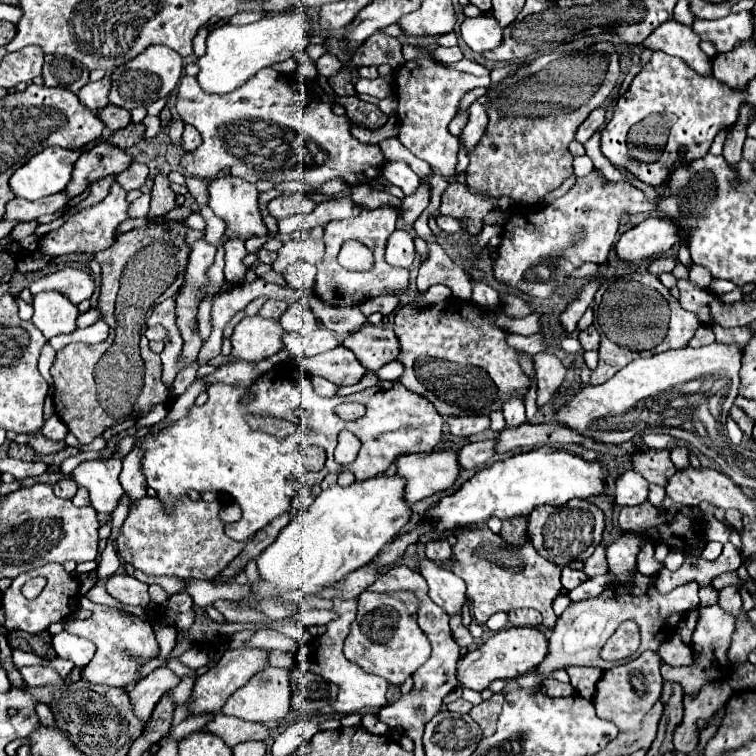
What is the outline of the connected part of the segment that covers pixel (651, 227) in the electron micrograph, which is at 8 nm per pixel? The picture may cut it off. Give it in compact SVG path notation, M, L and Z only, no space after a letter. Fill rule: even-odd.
M646 219L642 221L640 225L632 227L630 231L626 231L620 241L616 243L616 253L622 261L626 263L640 263L640 261L646 261L646 259L652 259L654 255L660 257L664 255L666 251L672 249L672 245L678 243L678 229L674 223L670 221L664 221L664 219Z

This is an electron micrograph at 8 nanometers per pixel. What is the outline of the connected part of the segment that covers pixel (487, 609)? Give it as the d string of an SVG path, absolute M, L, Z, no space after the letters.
M490 529L458 531L456 539L458 543L452 547L454 557L450 569L466 581L466 595L472 601L472 615L480 625L484 625L486 619L498 611L532 607L542 613L546 627L554 627L556 615L552 611L552 601L562 591L558 565L540 557L530 541L522 547L510 547Z

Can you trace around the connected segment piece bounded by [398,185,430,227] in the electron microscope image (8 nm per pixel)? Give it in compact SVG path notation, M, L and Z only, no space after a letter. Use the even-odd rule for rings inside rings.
M420 185L414 195L402 199L402 207L400 207L400 213L398 213L400 215L400 221L406 227L410 227L420 217L420 213L428 207L428 201L430 201L428 187L426 185Z

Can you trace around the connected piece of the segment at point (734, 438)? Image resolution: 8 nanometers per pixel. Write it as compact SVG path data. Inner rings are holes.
M730 416L727 417L726 430L729 441L734 445L739 445L743 437L743 432Z

